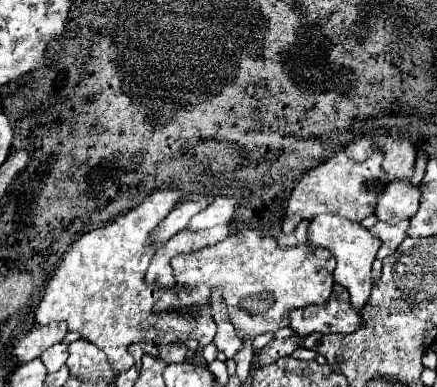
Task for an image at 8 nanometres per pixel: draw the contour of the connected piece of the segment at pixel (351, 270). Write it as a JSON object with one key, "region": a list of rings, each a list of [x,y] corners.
{"region":[[[317,215],[309,225],[309,243],[323,245],[335,255],[337,267],[333,271],[333,279],[335,279],[335,283],[347,287],[347,291],[351,295],[351,305],[361,311],[369,299],[369,291],[371,291],[371,283],[373,283],[371,263],[375,261],[377,249],[381,247],[381,239],[377,235],[373,235],[369,229],[365,229],[361,223],[349,221],[341,215]]]}

